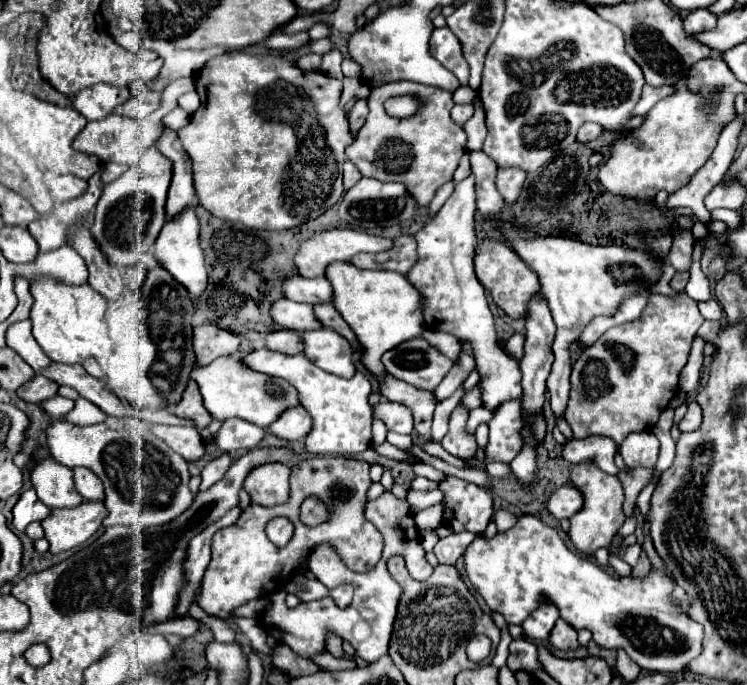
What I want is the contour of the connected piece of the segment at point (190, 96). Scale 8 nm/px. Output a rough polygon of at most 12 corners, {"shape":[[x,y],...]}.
{"shape":[[197,92],[179,96],[179,108],[193,114],[199,108]]}

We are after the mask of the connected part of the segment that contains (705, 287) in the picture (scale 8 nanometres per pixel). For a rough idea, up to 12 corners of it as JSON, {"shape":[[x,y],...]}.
{"shape":[[701,246],[693,250],[691,278],[685,292],[697,300],[711,300],[707,276],[701,272]]}

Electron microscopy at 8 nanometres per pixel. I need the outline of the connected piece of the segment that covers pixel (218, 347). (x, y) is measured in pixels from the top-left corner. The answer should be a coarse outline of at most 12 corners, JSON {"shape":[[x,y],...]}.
{"shape":[[205,324],[193,328],[197,364],[239,350],[239,336]]}

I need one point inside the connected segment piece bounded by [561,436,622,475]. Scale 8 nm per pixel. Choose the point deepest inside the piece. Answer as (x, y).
(602, 450)

